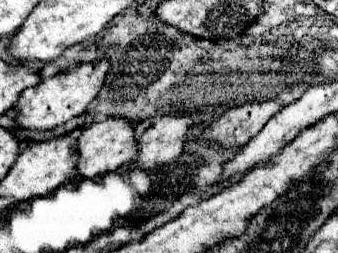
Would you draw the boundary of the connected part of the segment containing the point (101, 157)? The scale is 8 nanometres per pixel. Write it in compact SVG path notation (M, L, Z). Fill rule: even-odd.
M106 118L102 122L90 124L82 128L78 138L78 176L82 178L98 178L106 172L116 172L122 164L128 164L136 156L136 142L134 142L134 128L136 122L128 122L122 118Z

